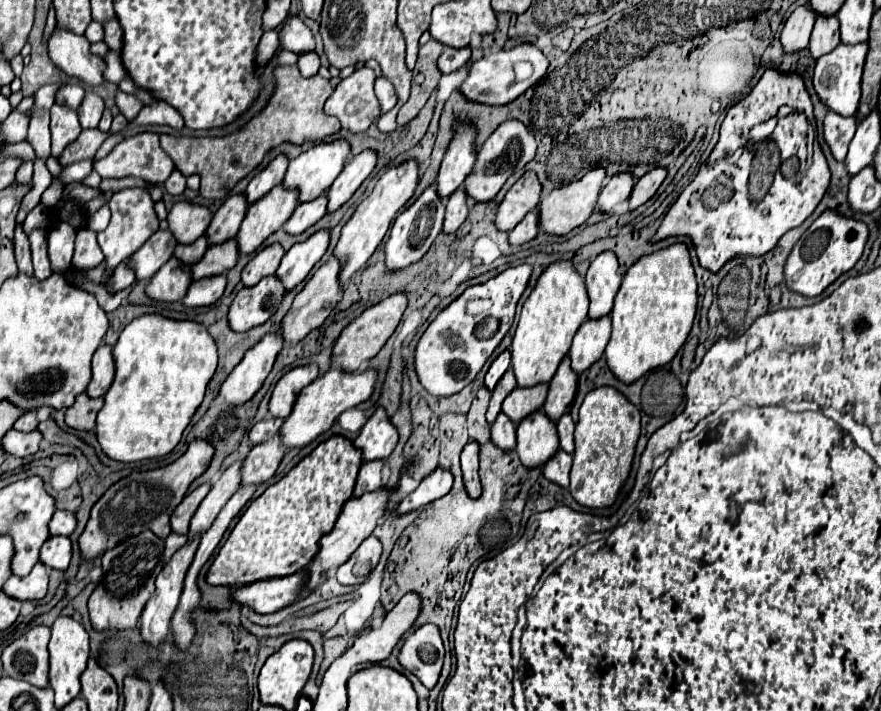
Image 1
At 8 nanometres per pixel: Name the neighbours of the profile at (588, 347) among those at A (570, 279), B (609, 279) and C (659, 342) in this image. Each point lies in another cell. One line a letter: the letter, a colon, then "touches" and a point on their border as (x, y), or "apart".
A: touches (574, 335)
B: touches (598, 317)
C: touches (610, 334)

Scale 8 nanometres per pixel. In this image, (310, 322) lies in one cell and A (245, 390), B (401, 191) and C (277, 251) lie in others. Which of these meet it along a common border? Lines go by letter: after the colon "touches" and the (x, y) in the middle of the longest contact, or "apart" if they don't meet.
A: touches (282, 340)
B: touches (339, 270)
C: apart

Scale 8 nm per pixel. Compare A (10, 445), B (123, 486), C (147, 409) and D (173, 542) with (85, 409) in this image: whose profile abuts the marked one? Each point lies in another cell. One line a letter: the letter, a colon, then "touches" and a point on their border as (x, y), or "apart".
A: apart
B: apart
C: touches (98, 413)
D: apart

